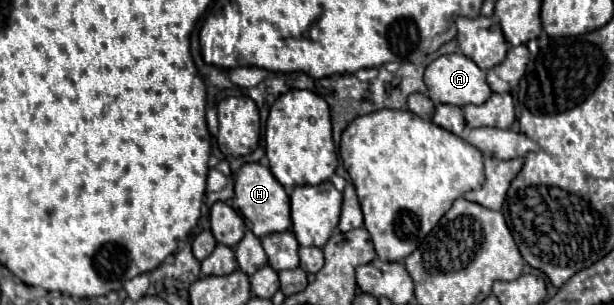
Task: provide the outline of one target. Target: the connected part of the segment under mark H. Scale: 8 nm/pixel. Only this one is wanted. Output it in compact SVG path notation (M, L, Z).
M245 163L237 171L233 207L243 215L247 229L253 231L257 237L265 237L269 233L291 229L289 195L285 193L283 185L273 177L273 173L267 167L263 167L261 163Z

